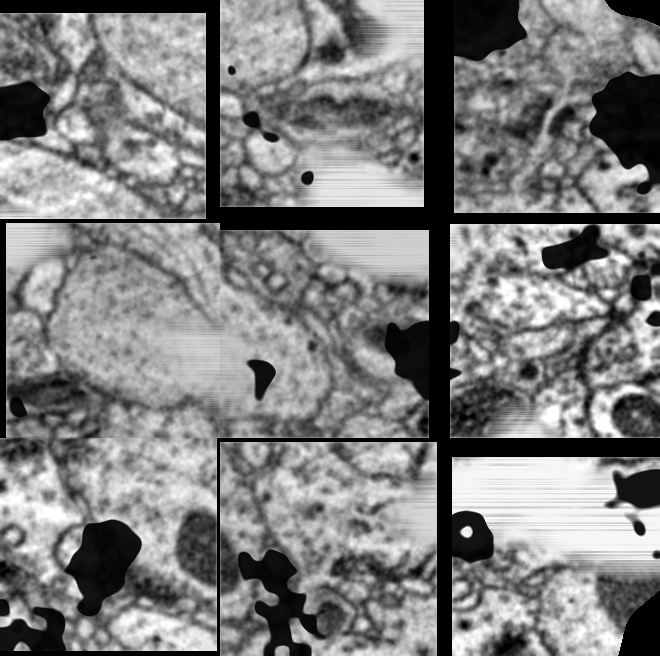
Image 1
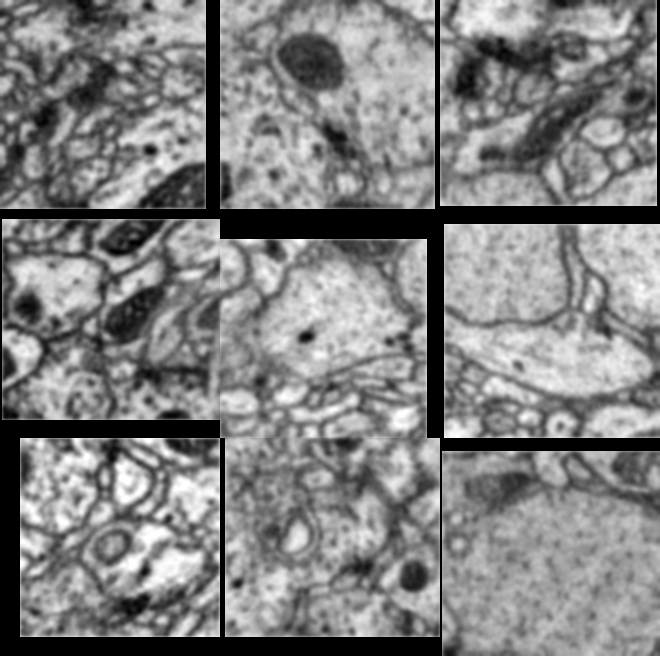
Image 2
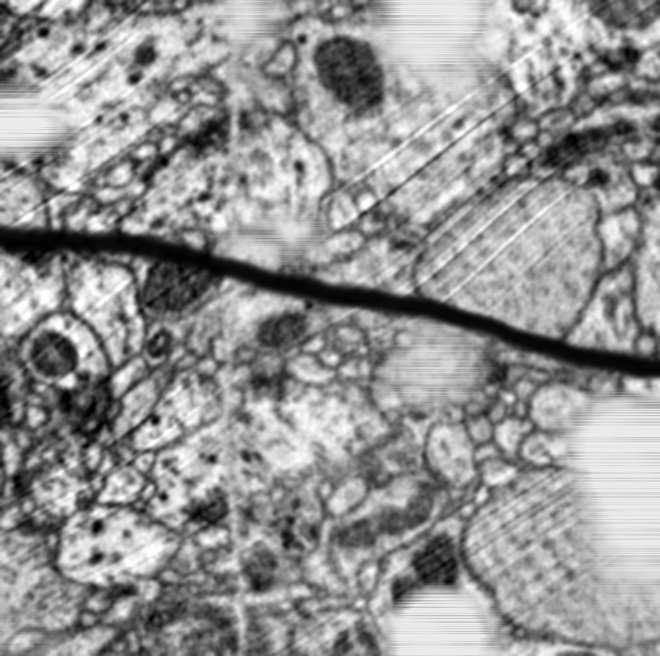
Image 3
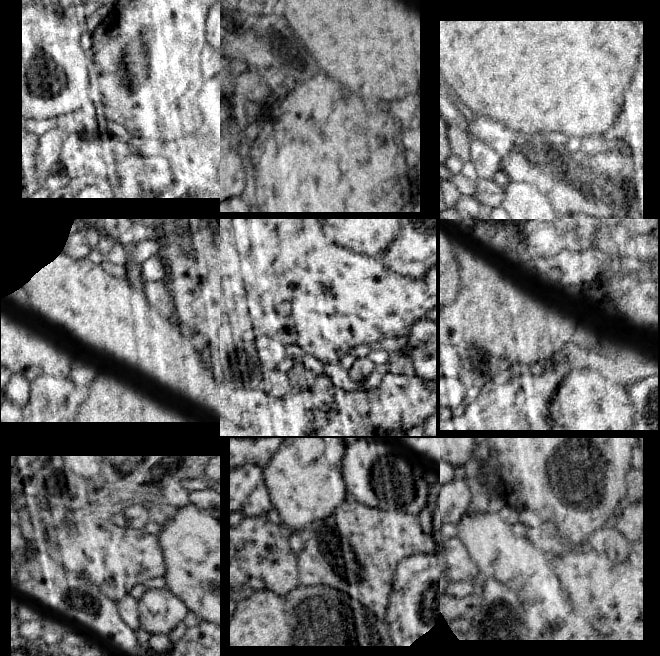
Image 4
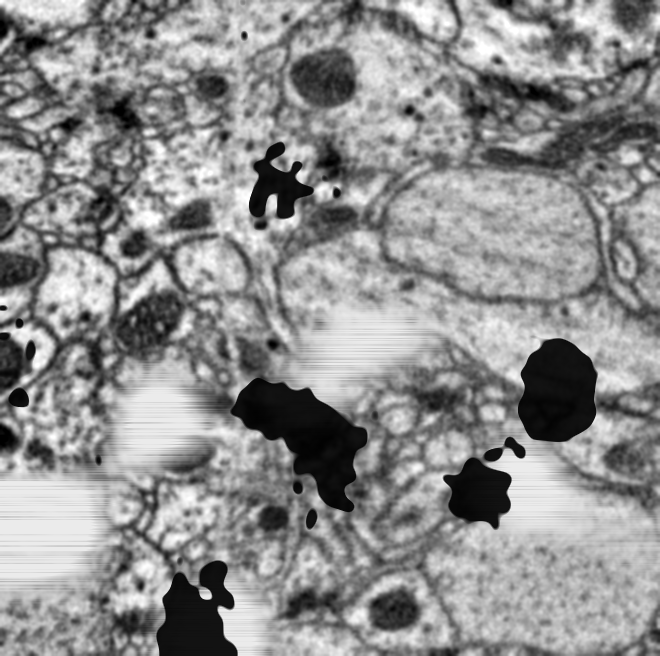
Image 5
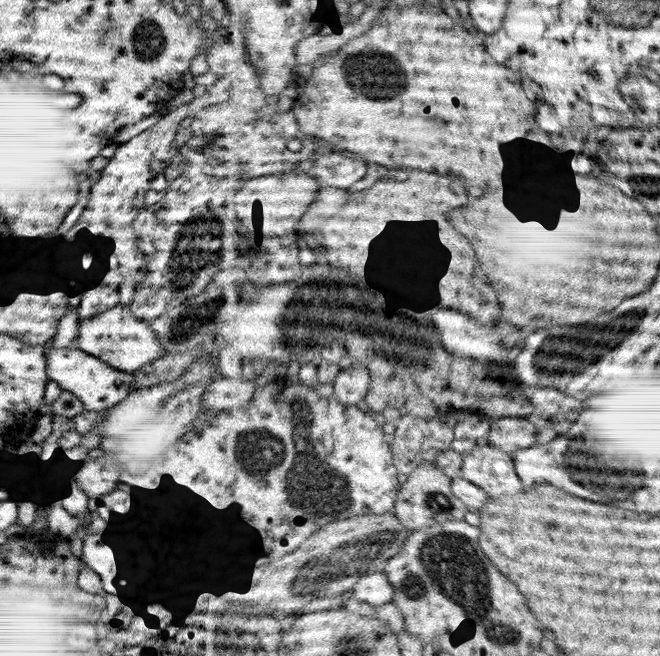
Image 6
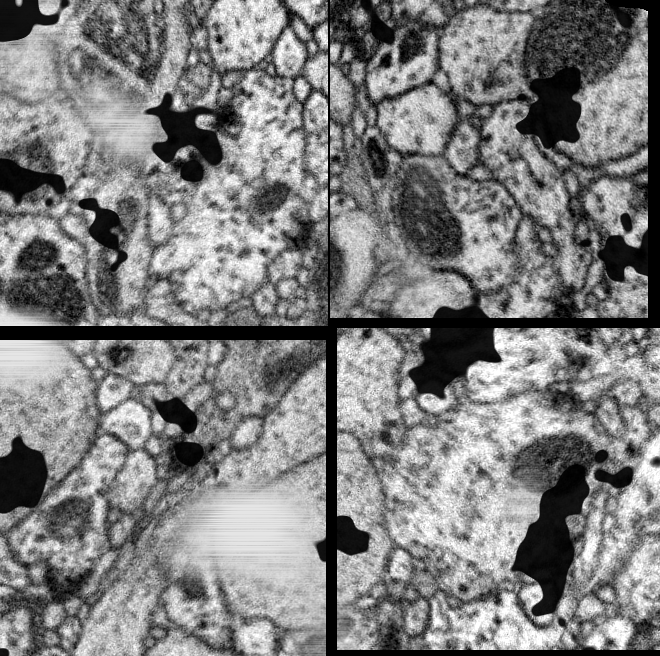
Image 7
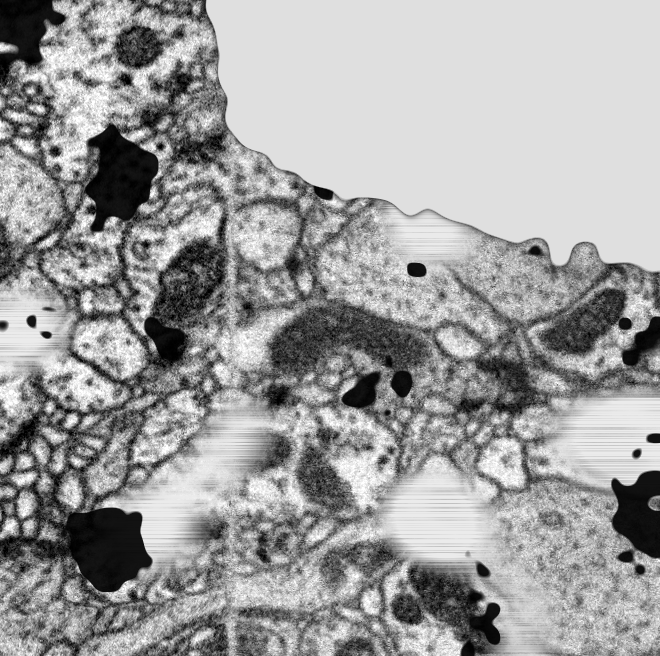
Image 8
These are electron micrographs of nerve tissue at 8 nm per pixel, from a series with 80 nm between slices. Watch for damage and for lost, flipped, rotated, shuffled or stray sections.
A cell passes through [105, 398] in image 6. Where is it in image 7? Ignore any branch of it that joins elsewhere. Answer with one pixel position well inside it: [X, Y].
[409, 57]

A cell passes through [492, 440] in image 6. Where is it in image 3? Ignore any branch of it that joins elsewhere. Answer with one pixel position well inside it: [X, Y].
[557, 407]

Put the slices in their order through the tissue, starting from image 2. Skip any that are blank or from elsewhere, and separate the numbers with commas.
2, 5, 4, 1, 3, 7, 8, 6

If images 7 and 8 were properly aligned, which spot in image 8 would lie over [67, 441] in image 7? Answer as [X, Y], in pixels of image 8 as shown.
[549, 501]

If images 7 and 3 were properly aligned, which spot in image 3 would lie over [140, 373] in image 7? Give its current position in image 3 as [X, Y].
[464, 457]

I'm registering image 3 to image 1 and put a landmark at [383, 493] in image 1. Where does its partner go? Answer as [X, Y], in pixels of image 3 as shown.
[212, 222]

